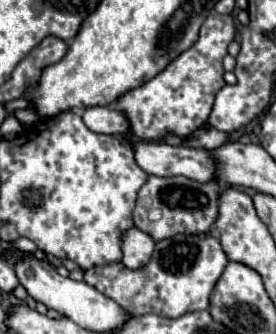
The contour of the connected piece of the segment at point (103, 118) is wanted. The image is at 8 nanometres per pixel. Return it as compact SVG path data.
M115 106L85 108L83 122L87 124L89 130L99 132L99 134L125 134L125 132L129 132L127 116L121 110L117 110Z

